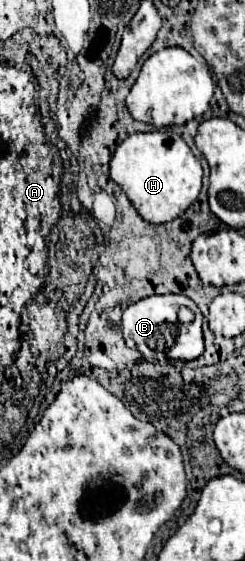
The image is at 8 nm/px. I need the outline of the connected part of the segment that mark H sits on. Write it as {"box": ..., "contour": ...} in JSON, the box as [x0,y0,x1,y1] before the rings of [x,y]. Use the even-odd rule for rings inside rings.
{"box":[110,130,202,224],"contour":[[[156,130],[128,136],[114,152],[110,160],[110,178],[124,190],[136,212],[150,224],[164,224],[178,218],[200,194],[202,188],[202,164],[190,152],[188,144],[172,130]]]}

